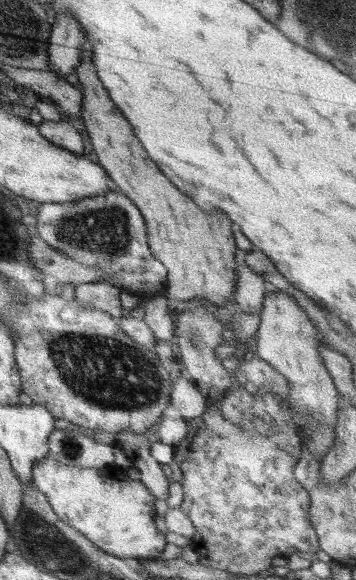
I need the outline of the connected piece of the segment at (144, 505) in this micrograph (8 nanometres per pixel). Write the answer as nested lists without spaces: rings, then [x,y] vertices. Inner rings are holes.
[[[44,459],[32,466],[33,484],[44,493],[56,516],[68,526],[82,533],[90,542],[108,554],[126,558],[156,559],[166,546],[166,536],[161,533],[154,522],[156,511],[155,496],[138,479],[128,477],[125,470],[107,465],[103,470],[65,466],[53,459]]]

